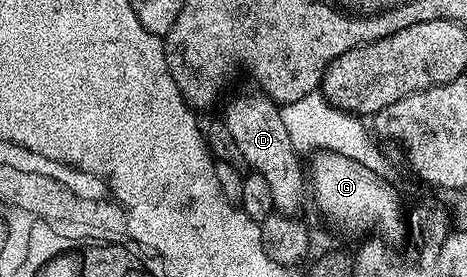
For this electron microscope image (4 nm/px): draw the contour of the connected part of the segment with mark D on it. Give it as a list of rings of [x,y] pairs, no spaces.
[[[255,93],[236,99],[222,112],[224,124],[230,129],[245,164],[255,174],[268,182],[270,193],[274,196],[276,211],[282,215],[299,216],[306,199],[306,167],[300,164],[301,156],[286,133],[281,108],[266,95]]]

